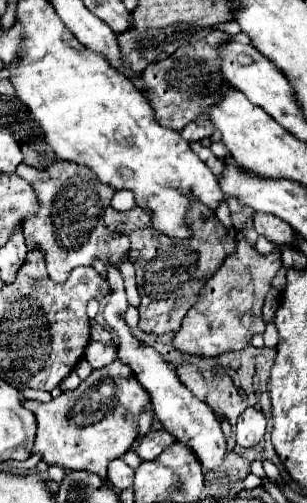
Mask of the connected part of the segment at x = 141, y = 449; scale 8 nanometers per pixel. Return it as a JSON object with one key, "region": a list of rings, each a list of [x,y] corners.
{"region":[[[151,429],[145,437],[141,437],[141,443],[133,447],[133,451],[143,459],[143,461],[153,461],[159,457],[159,453],[175,443],[173,435],[167,433],[165,429]]]}

